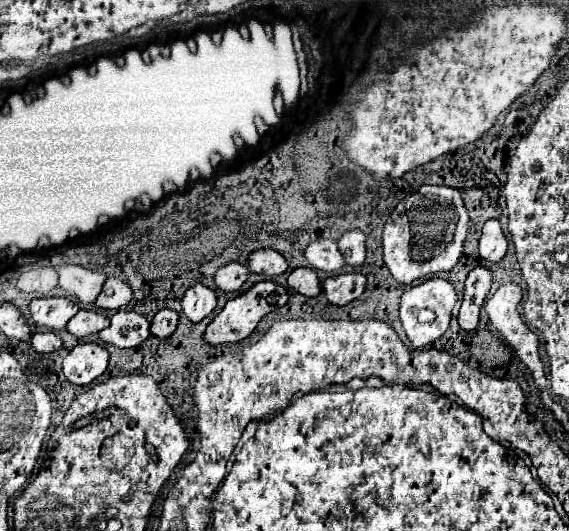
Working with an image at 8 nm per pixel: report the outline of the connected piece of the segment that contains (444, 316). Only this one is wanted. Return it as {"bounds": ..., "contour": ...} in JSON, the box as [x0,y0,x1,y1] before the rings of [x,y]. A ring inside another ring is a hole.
{"bounds":[399,278,457,348],"contour":[[[431,278],[417,286],[411,286],[401,296],[401,308],[399,308],[401,324],[407,332],[407,338],[411,340],[413,348],[423,348],[445,334],[445,330],[449,328],[449,322],[451,322],[451,312],[453,312],[455,302],[457,302],[457,294],[455,294],[451,282],[441,280],[441,278]]]}

